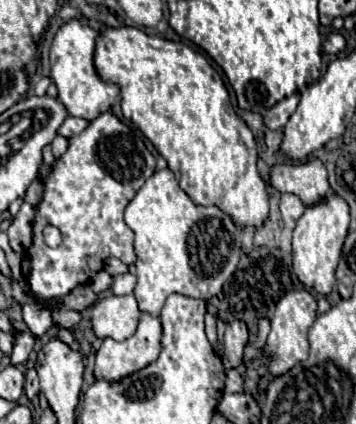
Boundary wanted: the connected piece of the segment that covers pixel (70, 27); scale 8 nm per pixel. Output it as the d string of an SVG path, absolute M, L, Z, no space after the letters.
M74 17L58 29L50 47L50 65L52 65L50 79L58 87L58 99L64 103L70 115L84 117L88 121L108 111L114 105L116 97L120 95L118 85L102 81L94 67L94 47L96 47L98 35L100 35L100 29L94 29L92 25L84 23L84 17Z

